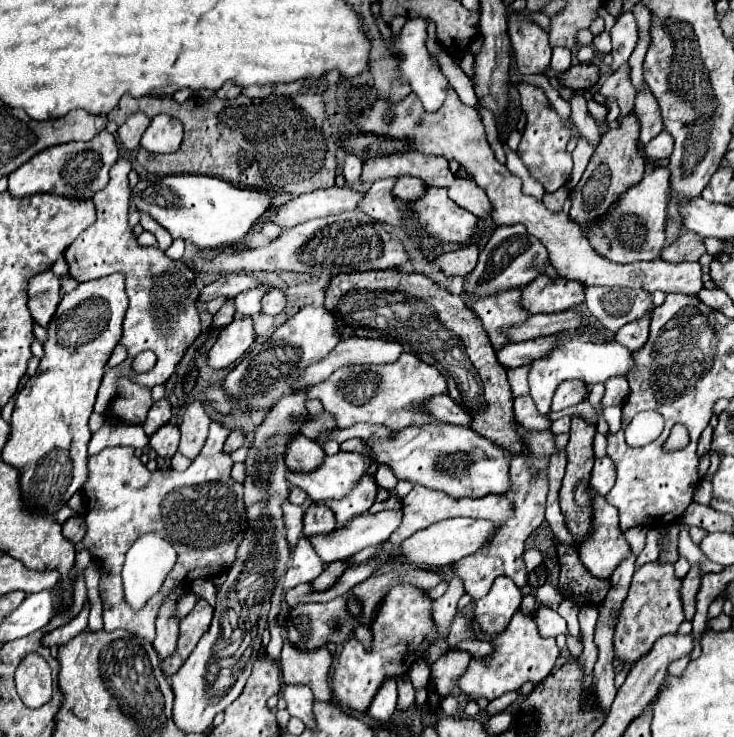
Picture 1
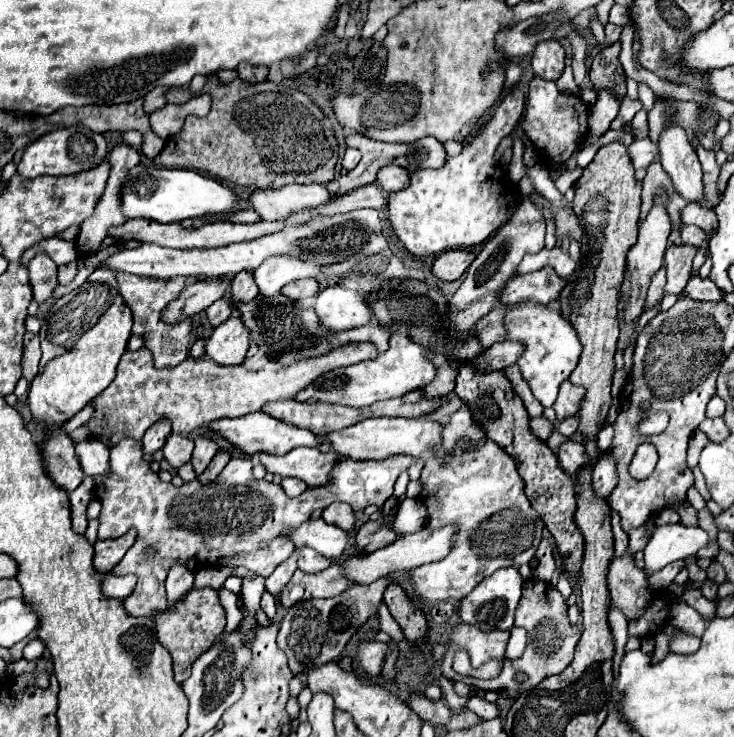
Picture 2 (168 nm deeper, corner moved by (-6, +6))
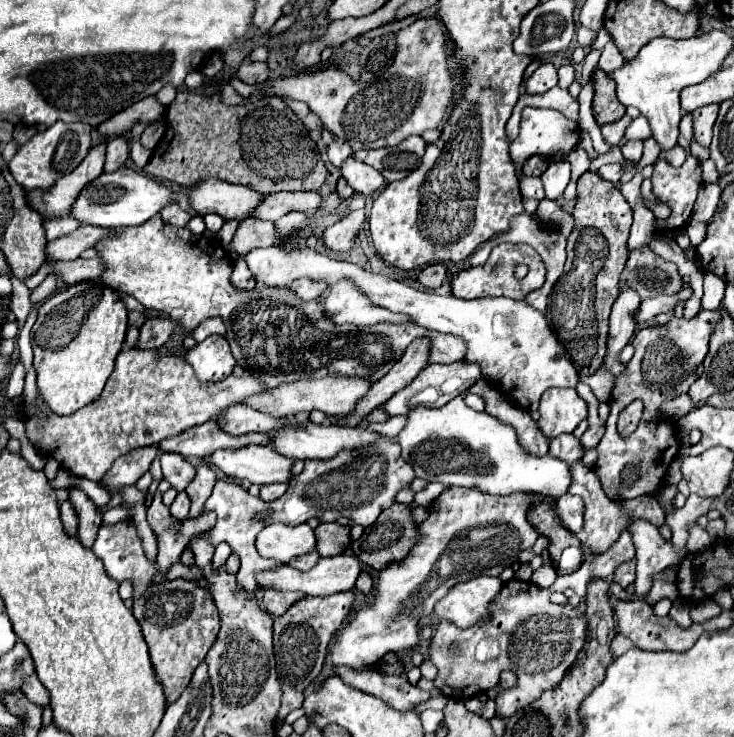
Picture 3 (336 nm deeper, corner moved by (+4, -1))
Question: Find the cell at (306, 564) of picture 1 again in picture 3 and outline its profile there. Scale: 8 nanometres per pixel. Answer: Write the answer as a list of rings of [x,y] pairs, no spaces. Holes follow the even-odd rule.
[[[314,550],[314,552],[310,552],[310,554],[304,554],[304,556],[294,558],[294,560],[290,562],[290,566],[296,568],[296,570],[302,570],[302,572],[308,572],[310,568],[314,568],[314,566],[318,564],[318,560],[320,560],[320,554]]]

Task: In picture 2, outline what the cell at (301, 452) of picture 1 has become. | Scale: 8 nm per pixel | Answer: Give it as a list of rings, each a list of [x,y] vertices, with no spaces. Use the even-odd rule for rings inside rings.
[[[262,411],[248,413],[248,415],[242,415],[236,419],[218,419],[218,421],[212,421],[208,425],[208,429],[218,433],[220,437],[224,437],[226,441],[230,441],[238,451],[242,451],[246,455],[254,455],[254,453],[262,453],[262,451],[272,453],[272,455],[284,455],[284,453],[292,451],[294,447],[316,447],[318,445],[318,437],[312,435],[312,431],[272,419],[270,415],[266,415]]]

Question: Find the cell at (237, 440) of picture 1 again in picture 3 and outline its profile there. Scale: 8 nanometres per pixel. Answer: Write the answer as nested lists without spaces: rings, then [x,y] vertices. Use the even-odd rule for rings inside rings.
[[[178,492],[176,500],[172,502],[172,512],[176,512],[178,520],[184,520],[188,516],[188,510],[190,510],[190,496],[184,492]]]

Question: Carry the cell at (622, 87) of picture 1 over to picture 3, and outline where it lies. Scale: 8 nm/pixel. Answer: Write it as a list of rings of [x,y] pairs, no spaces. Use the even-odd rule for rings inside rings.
[[[622,116],[618,122],[612,122],[612,124],[604,124],[602,126],[602,136],[608,144],[618,144],[626,132],[626,128],[630,126],[632,118],[630,116]]]

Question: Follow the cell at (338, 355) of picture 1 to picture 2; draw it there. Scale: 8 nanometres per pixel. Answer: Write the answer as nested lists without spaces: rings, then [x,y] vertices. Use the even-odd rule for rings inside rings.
[[[348,343],[328,355],[300,359],[288,367],[268,363],[258,371],[250,371],[244,365],[222,367],[206,357],[188,357],[178,367],[156,369],[152,363],[152,353],[146,347],[138,351],[126,351],[118,363],[116,379],[106,391],[90,401],[94,413],[86,423],[88,437],[102,441],[108,449],[112,449],[112,445],[120,443],[122,439],[140,441],[146,429],[160,419],[168,419],[170,425],[178,429],[178,435],[190,435],[194,429],[208,425],[210,421],[260,411],[268,401],[292,399],[300,389],[304,389],[322,373],[366,359],[376,359],[376,355],[378,351],[372,343]]]

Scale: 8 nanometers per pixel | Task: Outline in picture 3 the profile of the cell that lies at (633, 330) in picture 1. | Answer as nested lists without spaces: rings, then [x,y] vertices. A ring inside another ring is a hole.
[[[648,246],[630,250],[628,262],[622,274],[622,284],[630,282],[640,298],[652,298],[660,294],[674,294],[682,288],[682,278],[676,264],[664,262]]]

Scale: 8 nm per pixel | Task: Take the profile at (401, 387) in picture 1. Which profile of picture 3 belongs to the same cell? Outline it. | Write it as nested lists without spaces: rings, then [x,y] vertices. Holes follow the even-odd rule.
[[[328,374],[328,376],[316,378],[316,380],[298,380],[298,382],[290,382],[290,384],[280,384],[278,388],[272,388],[270,394],[260,394],[260,396],[248,398],[246,404],[254,406],[256,410],[262,410],[266,414],[274,414],[276,418],[294,416],[298,412],[312,412],[312,410],[320,410],[320,412],[334,414],[334,416],[346,416],[346,414],[354,412],[356,404],[366,396],[370,386],[372,386],[372,382],[362,376],[344,378],[344,376]]]

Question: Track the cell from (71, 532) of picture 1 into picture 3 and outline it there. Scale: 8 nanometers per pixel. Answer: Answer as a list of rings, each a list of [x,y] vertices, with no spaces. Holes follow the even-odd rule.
[[[64,500],[60,505],[60,516],[66,534],[76,536],[78,534],[78,514],[76,514],[74,506],[68,500]]]

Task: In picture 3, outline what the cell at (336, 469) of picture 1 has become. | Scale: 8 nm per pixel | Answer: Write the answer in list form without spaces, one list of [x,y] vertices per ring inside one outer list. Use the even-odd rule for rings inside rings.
[[[244,446],[238,450],[218,450],[206,462],[214,462],[226,476],[238,480],[250,480],[252,484],[274,484],[274,482],[290,482],[292,480],[292,464],[294,460],[278,454],[272,446]]]

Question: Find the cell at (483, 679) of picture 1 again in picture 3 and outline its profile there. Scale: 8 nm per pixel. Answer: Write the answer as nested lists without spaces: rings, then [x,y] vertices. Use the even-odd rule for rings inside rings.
[[[518,578],[502,586],[502,594],[498,594],[498,602],[494,602],[490,616],[494,618],[490,626],[474,626],[466,630],[452,622],[438,622],[430,644],[430,660],[438,668],[434,684],[444,696],[466,700],[478,692],[498,688],[500,672],[512,670],[518,674],[518,686],[512,690],[500,690],[496,698],[498,716],[508,718],[518,708],[534,702],[542,690],[554,688],[562,680],[584,644],[586,620],[570,606],[552,604],[550,590]],[[452,642],[458,642],[460,646],[456,656],[448,654]]]

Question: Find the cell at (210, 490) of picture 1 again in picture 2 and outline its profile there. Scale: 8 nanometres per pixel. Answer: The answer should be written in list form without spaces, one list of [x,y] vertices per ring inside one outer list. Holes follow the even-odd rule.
[[[124,439],[116,447],[110,449],[110,477],[94,477],[96,481],[96,497],[102,501],[102,513],[98,517],[100,539],[118,539],[130,529],[136,529],[138,537],[136,543],[128,549],[128,553],[122,557],[122,561],[112,569],[112,574],[124,576],[134,574],[138,577],[138,585],[130,597],[124,599],[124,607],[134,617],[152,617],[152,611],[164,611],[168,607],[164,581],[166,573],[172,563],[180,561],[186,563],[188,559],[196,559],[202,567],[248,567],[250,571],[258,573],[260,577],[270,577],[272,571],[284,563],[294,547],[290,539],[278,539],[278,535],[284,529],[298,527],[304,521],[310,519],[310,515],[316,509],[324,509],[334,501],[348,503],[354,511],[362,511],[368,505],[382,507],[388,497],[394,493],[394,483],[402,471],[406,471],[412,465],[412,457],[408,455],[394,455],[392,459],[384,461],[354,461],[340,457],[336,461],[336,469],[332,469],[332,479],[324,487],[308,487],[300,497],[288,497],[280,485],[256,481],[252,477],[252,459],[248,455],[230,459],[230,463],[224,467],[220,477],[210,485],[200,485],[198,479],[192,483],[184,483],[182,487],[174,487],[172,483],[162,483],[158,475],[150,469],[150,465],[142,457],[142,443],[134,439]],[[152,547],[154,555],[146,555],[146,549]]]

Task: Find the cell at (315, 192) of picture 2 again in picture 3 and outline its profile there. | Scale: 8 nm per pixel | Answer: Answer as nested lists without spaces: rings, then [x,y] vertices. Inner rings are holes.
[[[206,180],[190,190],[190,204],[198,214],[220,214],[224,220],[244,220],[262,204],[266,194],[242,184]]]

